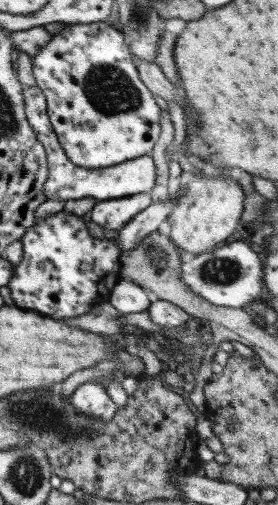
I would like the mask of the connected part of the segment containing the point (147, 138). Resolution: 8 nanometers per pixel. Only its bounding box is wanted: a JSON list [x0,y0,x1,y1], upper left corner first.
[31,20,162,169]

